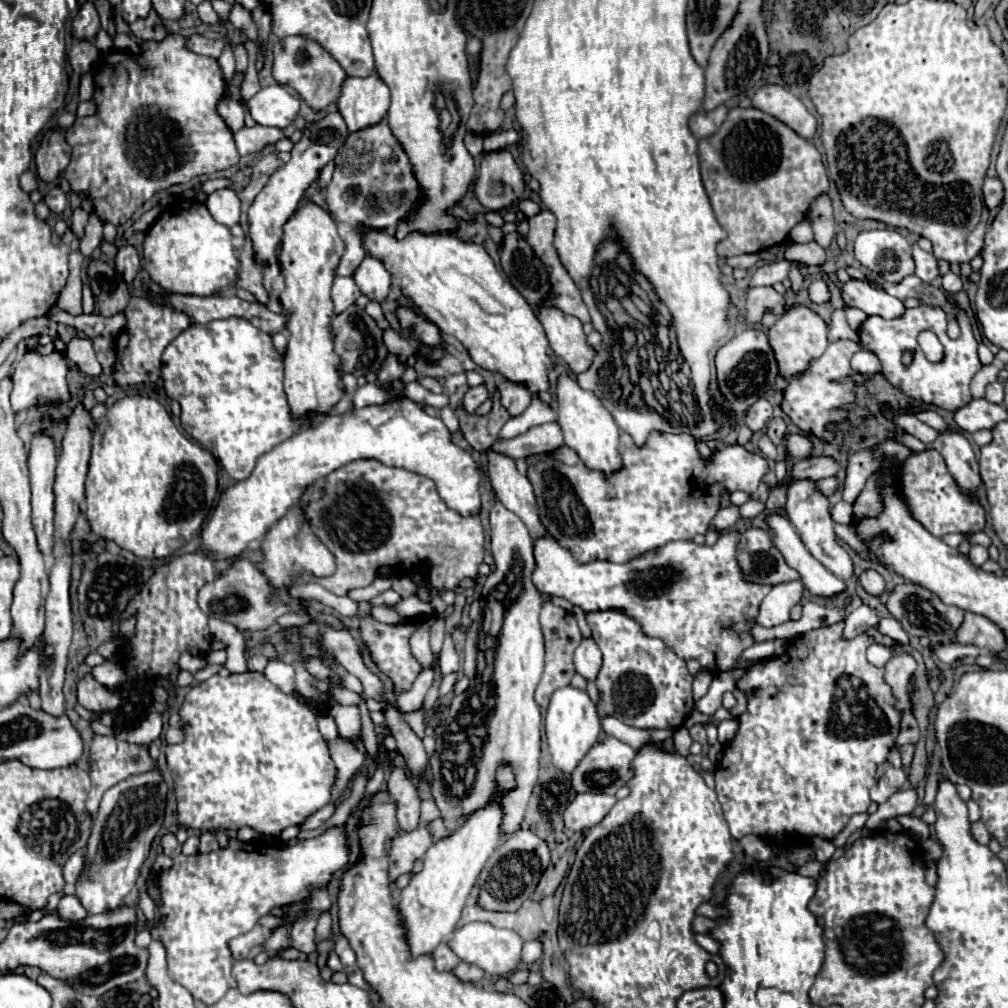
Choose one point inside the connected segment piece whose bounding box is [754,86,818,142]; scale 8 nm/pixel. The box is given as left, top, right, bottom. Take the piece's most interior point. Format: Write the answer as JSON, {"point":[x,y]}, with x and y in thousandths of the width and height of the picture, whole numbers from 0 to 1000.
{"point":[769,99]}

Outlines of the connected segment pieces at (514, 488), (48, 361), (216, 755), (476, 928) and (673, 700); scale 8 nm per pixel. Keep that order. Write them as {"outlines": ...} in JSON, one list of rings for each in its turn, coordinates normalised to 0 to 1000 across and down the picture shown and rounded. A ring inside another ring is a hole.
{"outlines":[[[[484,446],[484,464],[486,464],[486,480],[488,480],[494,496],[504,506],[508,506],[510,510],[514,510],[518,514],[526,532],[530,536],[534,536],[538,532],[546,532],[542,528],[542,522],[538,520],[528,480],[522,472],[518,472],[512,466],[510,456]]],[[[28,349],[18,359],[12,373],[14,385],[10,399],[16,407],[42,401],[42,395],[46,395],[50,387],[58,387],[58,379],[65,377],[65,367],[67,361],[60,349],[52,349],[48,353]]],[[[242,667],[242,669],[228,669],[226,673],[220,671],[210,671],[208,675],[190,681],[188,687],[183,692],[183,698],[179,702],[179,710],[185,716],[183,718],[183,736],[175,738],[175,740],[165,740],[165,752],[167,752],[167,762],[173,768],[173,786],[177,788],[177,813],[192,823],[228,823],[234,825],[240,819],[248,819],[252,823],[256,823],[258,827],[264,829],[276,829],[280,821],[284,819],[298,819],[306,810],[310,810],[312,806],[315,806],[319,800],[323,800],[327,796],[327,782],[331,778],[331,756],[327,752],[327,746],[323,742],[323,734],[319,732],[319,728],[315,726],[315,718],[312,708],[300,700],[294,692],[288,692],[284,688],[280,688],[274,681],[270,681],[270,677],[264,675],[262,669],[256,667]]],[[[468,915],[468,917],[462,917],[456,923],[452,923],[448,927],[448,931],[444,933],[444,938],[452,944],[452,948],[456,952],[460,952],[464,956],[472,956],[484,966],[504,968],[506,964],[510,964],[518,956],[516,942],[520,938],[520,933],[512,925],[490,921],[490,919],[480,917],[480,915]]],[[[587,607],[581,615],[587,625],[587,633],[599,651],[599,659],[591,673],[597,694],[597,698],[593,698],[593,706],[607,708],[629,722],[675,722],[688,702],[687,671],[683,679],[681,657],[657,635],[643,633],[619,607]]]]}

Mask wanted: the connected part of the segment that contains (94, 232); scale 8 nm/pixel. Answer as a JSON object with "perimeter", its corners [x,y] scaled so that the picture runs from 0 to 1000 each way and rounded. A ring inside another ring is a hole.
{"perimeter":[[[91,210],[87,224],[85,224],[85,230],[81,234],[81,240],[79,240],[79,248],[83,250],[85,256],[89,256],[91,248],[97,246],[99,240],[101,240],[101,218]]]}

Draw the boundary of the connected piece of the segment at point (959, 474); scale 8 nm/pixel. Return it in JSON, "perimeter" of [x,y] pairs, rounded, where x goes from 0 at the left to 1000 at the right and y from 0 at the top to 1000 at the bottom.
{"perimeter":[[[944,429],[940,433],[937,433],[937,431],[931,433],[929,438],[925,440],[925,444],[937,452],[938,462],[940,462],[942,470],[946,472],[948,480],[954,484],[954,488],[970,496],[974,476],[972,476],[970,458],[968,458],[962,438],[954,431]]]}

